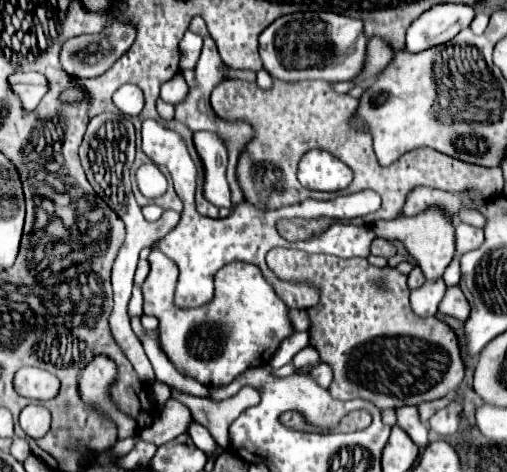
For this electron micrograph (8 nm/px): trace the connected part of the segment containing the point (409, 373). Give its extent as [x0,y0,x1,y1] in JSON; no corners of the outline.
[266,248,466,408]

